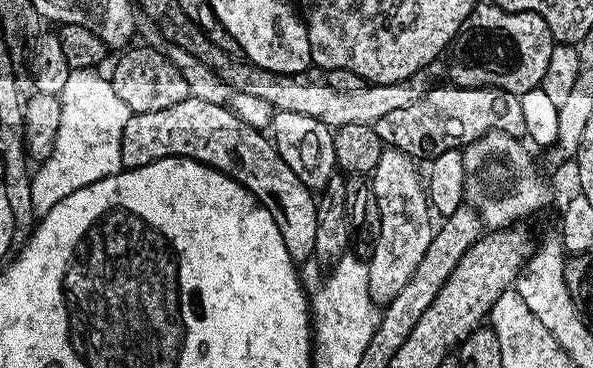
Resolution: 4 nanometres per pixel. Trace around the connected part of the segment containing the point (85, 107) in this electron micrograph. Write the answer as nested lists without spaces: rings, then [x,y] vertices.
[[[74,68],[70,71],[67,82],[61,91],[62,117],[59,118],[59,134],[55,134],[55,146],[51,150],[51,158],[47,158],[40,165],[38,172],[31,176],[31,198],[33,199],[34,217],[46,216],[52,208],[67,194],[75,194],[83,186],[91,186],[91,182],[99,182],[108,176],[114,176],[122,171],[121,139],[123,130],[130,118],[127,102],[115,94],[115,86],[108,75],[100,76],[100,71],[91,68]]]

